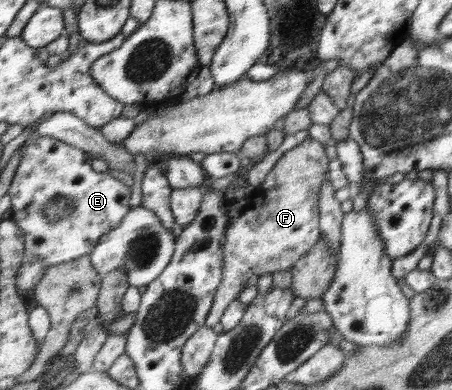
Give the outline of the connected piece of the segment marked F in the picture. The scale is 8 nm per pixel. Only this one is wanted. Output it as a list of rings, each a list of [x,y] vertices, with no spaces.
[[[310,136],[297,147],[286,151],[267,175],[265,185],[258,190],[262,195],[252,205],[245,205],[240,220],[234,220],[232,229],[226,229],[225,245],[222,249],[223,261],[223,281],[218,287],[217,294],[214,295],[213,307],[209,312],[205,325],[214,327],[221,322],[222,314],[232,305],[238,296],[238,290],[242,286],[246,287],[250,277],[260,278],[262,275],[274,274],[278,271],[290,270],[304,255],[314,248],[320,239],[320,229],[318,229],[318,193],[322,188],[322,180],[328,173],[328,159],[324,155],[322,143],[314,141]]]

